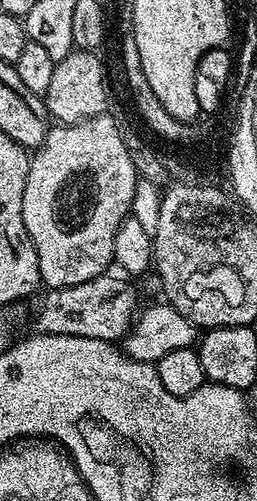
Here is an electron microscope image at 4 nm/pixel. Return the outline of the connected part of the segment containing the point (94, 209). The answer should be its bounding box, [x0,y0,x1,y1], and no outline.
[22,114,137,289]

